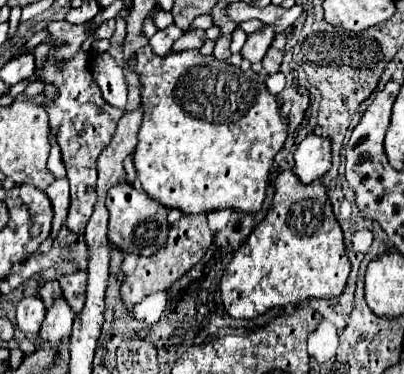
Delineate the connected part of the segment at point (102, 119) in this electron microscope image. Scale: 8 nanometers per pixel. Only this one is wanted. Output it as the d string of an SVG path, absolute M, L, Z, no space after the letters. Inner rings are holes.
M53 20L53 22L47 24L45 30L51 36L33 50L35 66L37 66L37 82L41 82L45 86L51 84L51 86L57 88L57 96L55 98L49 98L47 94L41 94L41 96L43 96L43 106L47 110L47 114L49 114L49 126L55 132L57 144L61 148L63 164L65 164L67 178L69 178L69 184L71 184L71 206L69 206L67 226L69 226L71 232L83 232L85 226L87 226L87 220L91 218L93 204L95 204L95 198L97 198L95 196L95 188L97 188L97 158L99 158L101 150L111 142L111 136L115 134L115 128L117 128L117 122L119 122L123 110L111 106L109 102L105 102L97 82L93 80L91 54L83 50L83 42L87 38L95 36L95 28L91 30L89 24L69 24L65 20Z

